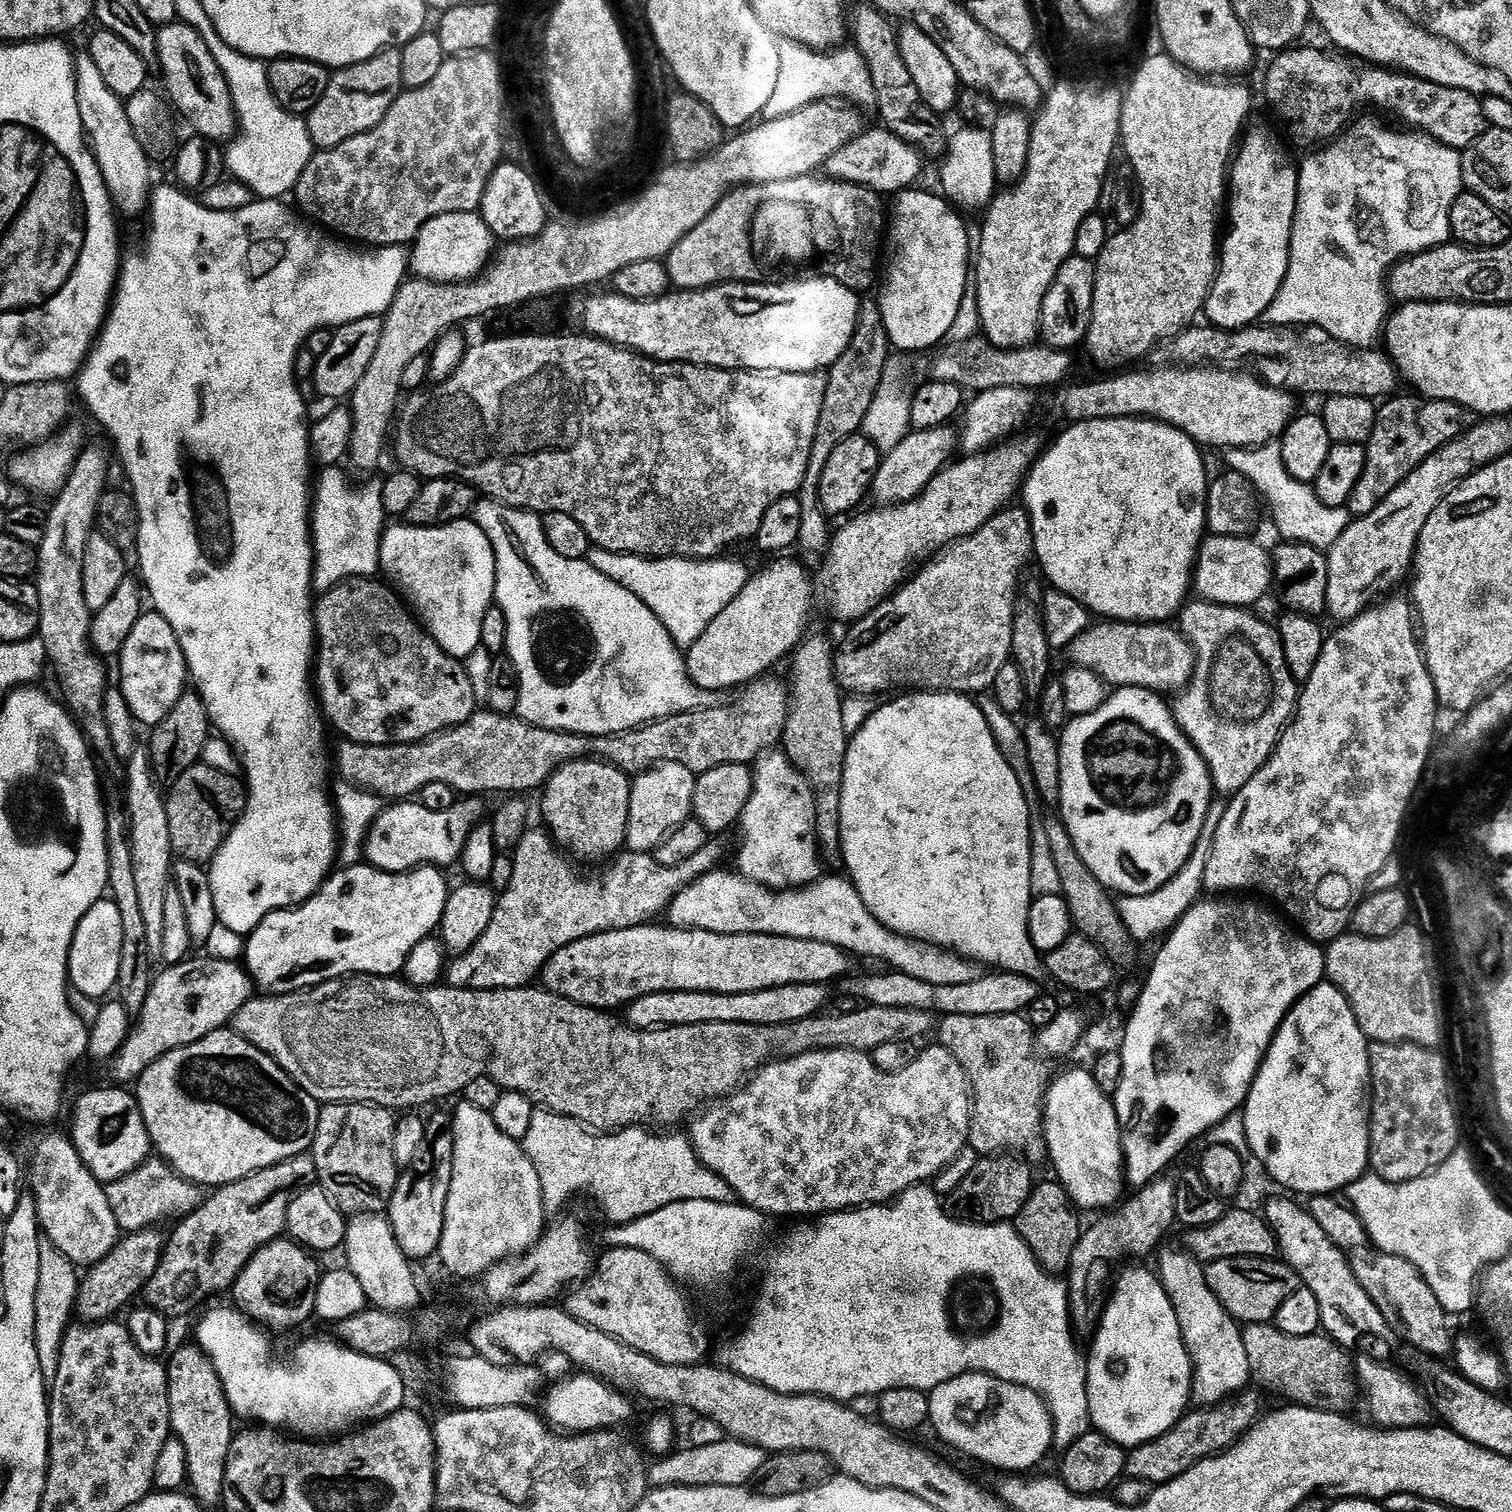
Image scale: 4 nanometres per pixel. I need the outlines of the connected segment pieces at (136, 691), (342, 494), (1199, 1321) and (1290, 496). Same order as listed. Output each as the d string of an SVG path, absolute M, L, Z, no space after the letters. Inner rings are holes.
M148 610L141 615L130 638L126 638L120 651L120 681L118 687L124 693L133 713L149 726L164 720L186 693L190 684L188 659L180 645L176 626L159 612Z
M328 466L323 469L320 481L314 484L314 499L310 504L310 523L314 545L314 584L317 589L327 590L345 583L349 578L372 578L381 571L380 539L384 537L386 513L381 493L376 488L359 492L348 485L343 467Z
M1187 1251L1184 1252L1162 1253L1158 1275L1186 1317L1186 1339L1194 1349L1194 1368L1198 1373L1199 1383L1200 1380L1204 1383L1204 1396L1212 1400L1208 1402L1216 1402L1219 1401L1216 1400L1219 1396L1224 1396L1235 1388L1246 1387L1248 1379L1254 1376L1254 1365L1241 1325L1229 1315L1222 1301L1208 1285L1201 1261Z
M1229 449L1226 453L1227 467L1234 472L1242 473L1255 491L1272 506L1272 514L1279 532L1290 542L1306 543L1312 548L1329 550L1345 537L1352 524L1351 515L1342 508L1327 505L1315 489L1305 481L1293 480L1288 468L1276 460L1270 463L1253 449Z

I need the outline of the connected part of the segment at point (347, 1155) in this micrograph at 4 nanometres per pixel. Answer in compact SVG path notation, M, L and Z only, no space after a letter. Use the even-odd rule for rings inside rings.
M378 1104L347 1105L344 1125L328 1148L328 1172L344 1188L360 1188L364 1200L391 1201L400 1181L402 1167L395 1158L395 1132L398 1116L393 1109Z

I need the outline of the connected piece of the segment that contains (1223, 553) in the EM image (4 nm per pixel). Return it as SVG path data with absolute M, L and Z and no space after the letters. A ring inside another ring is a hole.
M1209 535L1203 541L1198 553L1198 563L1194 569L1194 588L1200 591L1205 601L1217 606L1252 606L1268 592L1268 587L1274 584L1274 560L1260 544L1255 544L1252 538L1242 536L1217 536Z

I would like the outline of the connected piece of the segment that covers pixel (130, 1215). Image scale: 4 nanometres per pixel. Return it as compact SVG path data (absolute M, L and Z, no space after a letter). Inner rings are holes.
M149 1158L130 1174L111 1181L106 1188L108 1201L125 1233L140 1232L159 1225L167 1216L179 1217L199 1208L202 1203L201 1189L185 1176L173 1170L163 1158Z

